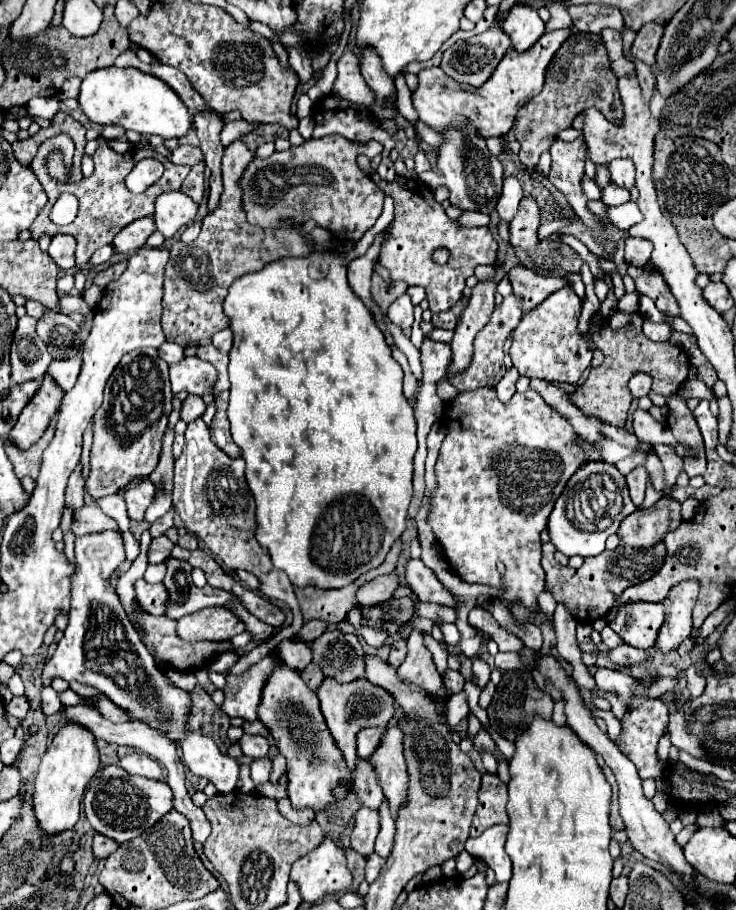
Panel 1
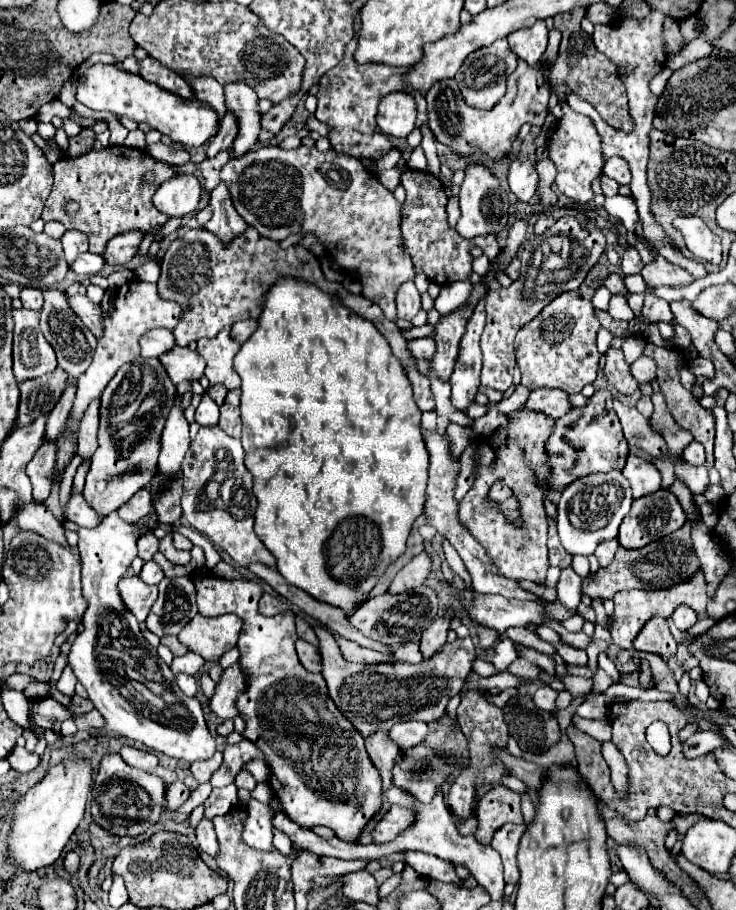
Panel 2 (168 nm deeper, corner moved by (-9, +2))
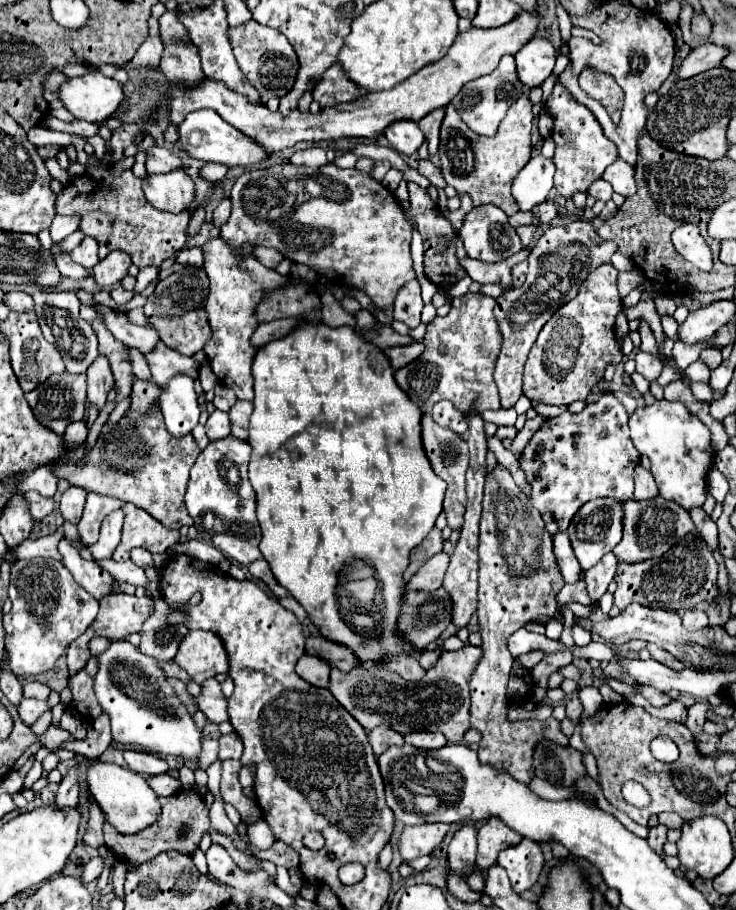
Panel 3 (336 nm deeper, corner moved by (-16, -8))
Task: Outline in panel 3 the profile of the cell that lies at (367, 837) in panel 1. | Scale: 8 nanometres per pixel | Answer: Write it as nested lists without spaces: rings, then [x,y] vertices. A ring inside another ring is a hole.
[[[414,824],[404,826],[400,834],[398,852],[402,860],[412,860],[424,854],[430,854],[446,836],[448,826],[444,824]]]

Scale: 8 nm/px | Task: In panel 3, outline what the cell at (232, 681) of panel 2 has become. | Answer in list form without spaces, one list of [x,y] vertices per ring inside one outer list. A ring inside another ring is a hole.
[[[208,678],[204,684],[202,684],[202,694],[196,698],[196,704],[198,708],[206,714],[206,718],[210,722],[216,722],[216,724],[222,724],[222,722],[228,722],[228,712],[226,712],[226,698],[222,694],[222,688],[220,688],[220,682],[216,678]]]

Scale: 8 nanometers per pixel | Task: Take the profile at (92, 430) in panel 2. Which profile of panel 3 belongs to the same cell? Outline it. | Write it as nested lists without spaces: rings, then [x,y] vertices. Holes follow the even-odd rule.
[[[98,356],[96,362],[88,368],[86,376],[88,376],[88,400],[98,410],[102,410],[108,402],[108,394],[114,388],[114,378],[108,360],[104,356]]]

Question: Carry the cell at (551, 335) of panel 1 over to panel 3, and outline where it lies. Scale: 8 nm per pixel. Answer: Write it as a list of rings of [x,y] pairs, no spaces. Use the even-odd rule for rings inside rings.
[[[612,264],[600,266],[582,282],[578,296],[556,310],[550,322],[544,324],[524,366],[524,394],[530,400],[556,406],[586,400],[602,380],[604,366],[620,360],[614,318],[622,310],[622,298],[616,278],[618,270]]]

